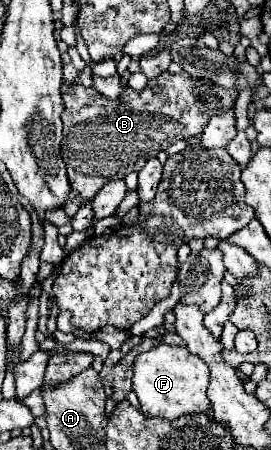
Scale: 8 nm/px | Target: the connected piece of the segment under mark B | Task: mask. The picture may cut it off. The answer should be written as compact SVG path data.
M185 71L179 75L161 73L159 77L149 79L143 91L133 91L127 87L117 99L103 97L93 87L83 87L79 81L63 83L61 91L65 101L65 111L61 115L61 157L65 161L67 179L71 185L71 195L61 207L71 203L75 197L81 197L79 205L85 205L105 183L123 179L133 171L141 171L147 163L147 153L165 151L171 143L201 133L211 115L223 113L223 109L227 109L237 97L235 89L215 87L217 99L211 99L207 93L207 101L221 101L223 107L203 107L197 103L199 89L195 79Z

